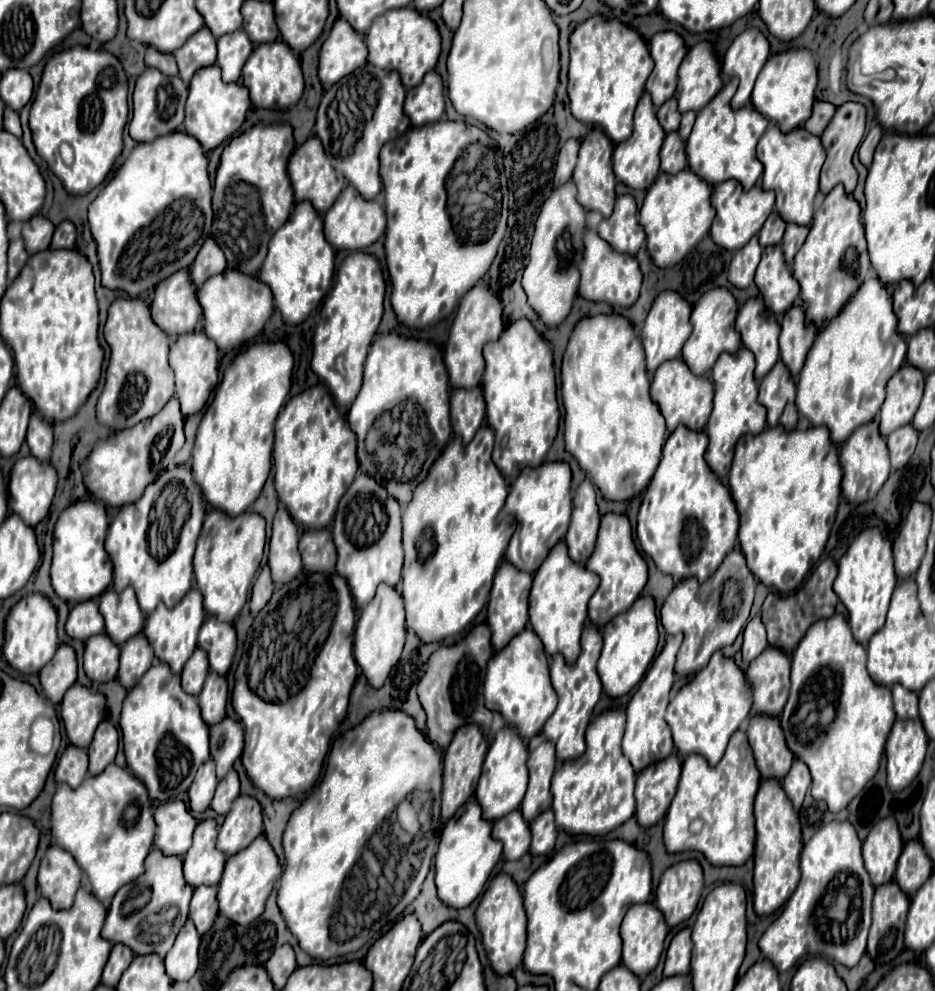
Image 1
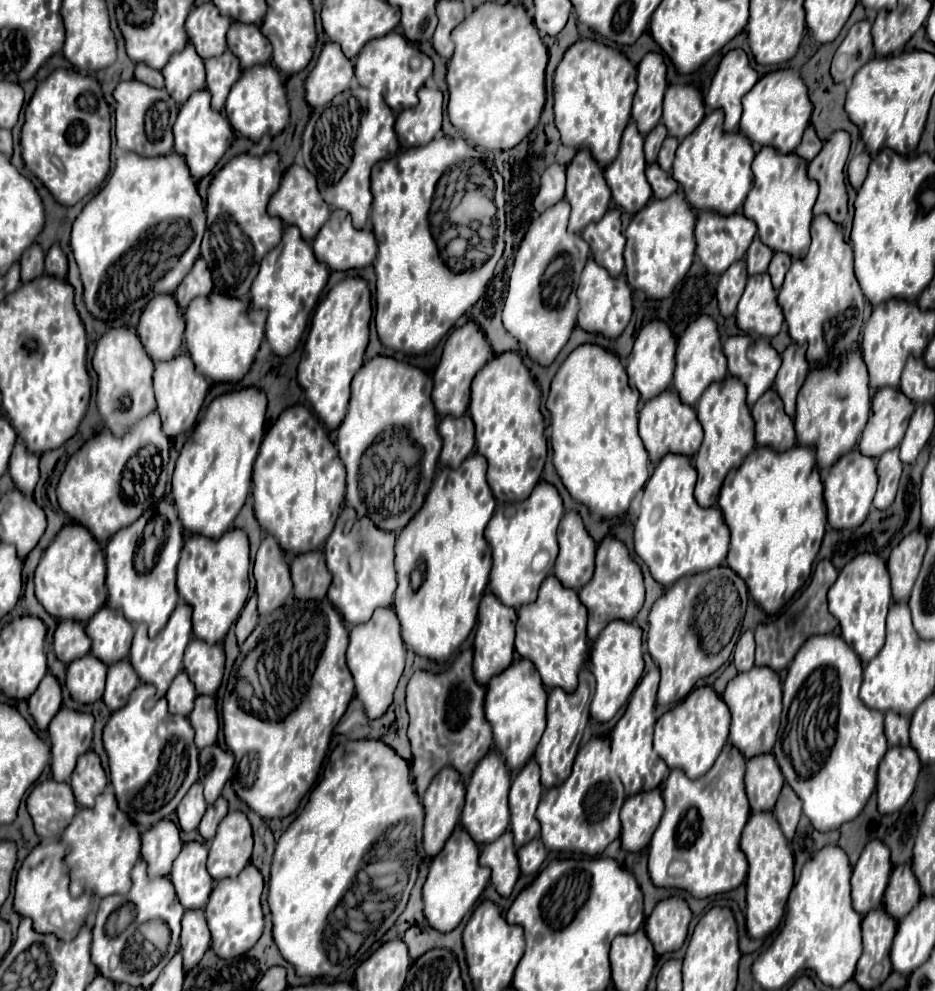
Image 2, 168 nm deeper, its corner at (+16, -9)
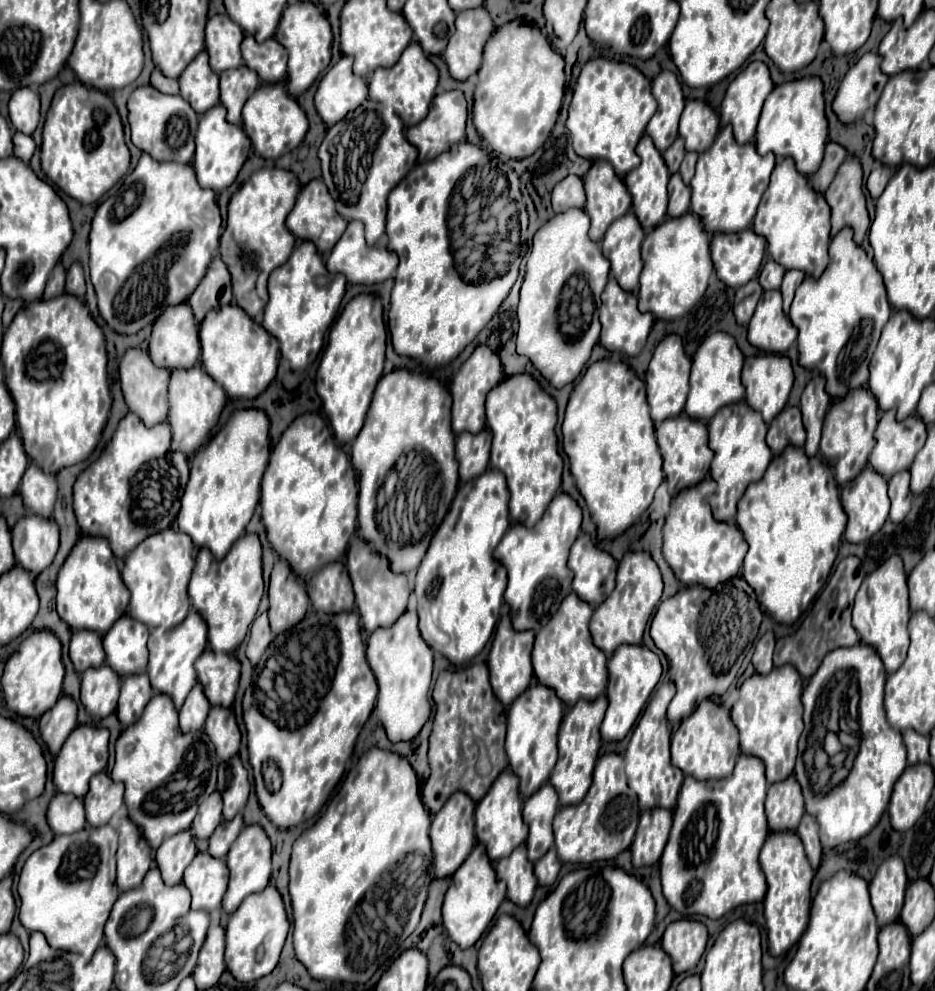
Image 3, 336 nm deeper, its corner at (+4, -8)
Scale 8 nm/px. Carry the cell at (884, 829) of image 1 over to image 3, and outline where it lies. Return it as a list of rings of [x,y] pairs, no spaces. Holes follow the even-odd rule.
[[[888,856],[876,870],[870,888],[870,902],[878,918],[878,926],[886,926],[898,920],[900,908],[904,904],[904,890],[908,886],[908,876],[900,856]]]

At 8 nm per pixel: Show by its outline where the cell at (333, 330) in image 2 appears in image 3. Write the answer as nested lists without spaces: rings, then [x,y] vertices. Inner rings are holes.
[[[372,294],[354,296],[332,324],[328,344],[316,372],[316,392],[322,398],[324,414],[328,416],[334,436],[340,444],[354,440],[364,424],[374,386],[382,376],[384,350],[386,326],[378,298]]]

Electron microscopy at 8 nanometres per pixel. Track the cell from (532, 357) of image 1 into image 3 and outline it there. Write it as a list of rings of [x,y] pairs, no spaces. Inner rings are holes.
[[[514,374],[500,380],[500,386],[494,386],[486,398],[486,422],[492,430],[492,456],[490,466],[500,470],[506,476],[510,490],[510,516],[516,524],[532,528],[544,514],[546,506],[560,488],[562,476],[562,458],[558,454],[558,438],[554,432],[556,426],[556,402],[548,396],[540,384],[530,374]]]

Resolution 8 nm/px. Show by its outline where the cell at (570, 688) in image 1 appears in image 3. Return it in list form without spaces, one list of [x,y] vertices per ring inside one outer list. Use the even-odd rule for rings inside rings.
[[[600,694],[596,700],[576,702],[572,708],[566,710],[562,718],[560,732],[558,732],[558,762],[550,776],[550,784],[556,788],[562,806],[578,804],[590,788],[594,762],[600,750],[600,724],[606,708],[608,708],[608,698]]]

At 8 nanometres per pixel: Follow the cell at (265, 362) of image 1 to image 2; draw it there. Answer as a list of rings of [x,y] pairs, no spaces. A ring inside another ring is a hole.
[[[252,387],[222,395],[214,399],[206,409],[204,419],[198,423],[198,427],[184,443],[184,449],[176,461],[176,469],[172,475],[172,499],[178,511],[178,519],[186,533],[218,539],[220,535],[224,535],[228,529],[234,527],[232,523],[250,493],[252,467],[264,437],[264,415],[266,415],[266,395]]]

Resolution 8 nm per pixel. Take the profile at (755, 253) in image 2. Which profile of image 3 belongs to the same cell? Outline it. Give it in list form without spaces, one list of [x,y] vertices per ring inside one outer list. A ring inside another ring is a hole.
[[[768,258],[768,262],[764,262],[764,266],[760,268],[758,282],[764,290],[776,290],[782,284],[784,272],[786,272],[784,266],[780,266],[778,262],[772,262],[772,258]]]

